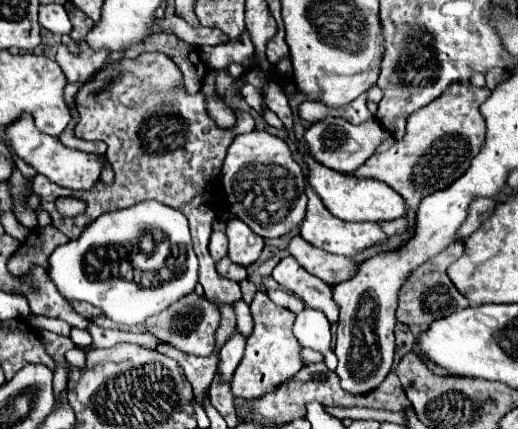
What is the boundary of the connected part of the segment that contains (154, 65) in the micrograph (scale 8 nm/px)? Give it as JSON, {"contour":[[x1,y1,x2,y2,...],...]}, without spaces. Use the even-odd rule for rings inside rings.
{"contour":[[145,52,145,54,141,54,139,58,133,58,133,60,113,62,109,66,101,68,99,72,95,72,93,78,89,82,85,82,81,86,81,90,75,94,75,110,77,110,77,116,79,116,77,126,75,126,75,136,81,138,81,140,103,140,103,142,107,142,107,158,109,158,113,172,115,172,113,184,105,184,103,180,97,180,93,184,93,188,89,188,89,190,74,191,53,184,45,176,37,174,33,178,33,192,39,196,41,208,49,212,53,226,57,230,61,230,71,240,75,236,79,236,79,232,83,230,83,224,89,224,91,220,95,220,103,212,127,208,127,206,131,206,139,200,161,200,167,206,179,208,189,220,189,228,191,228,191,236,193,236,193,248,195,248,195,254,199,258,199,284,205,290,205,298,211,300,211,302,233,304,235,300,241,298,239,284,233,282,233,280,227,280,225,276,221,276,215,270,215,260,209,256,209,250,207,250,209,234,211,234,211,220,217,218,217,214,225,208,225,202,219,200,217,196,213,196,219,190,219,186,217,186,217,176,211,178,211,174,213,174,213,170,221,168,225,152,227,152,233,136,250,132,255,128,255,122,250,113,239,111,233,106,231,108,235,110,237,126,233,130,223,130,207,116,203,93,189,94,185,90,183,74,179,72,177,64,165,54],[57,196,83,198,87,202,87,210,83,214,73,216,73,218,63,218,63,216,57,214,57,210,53,206]]}

